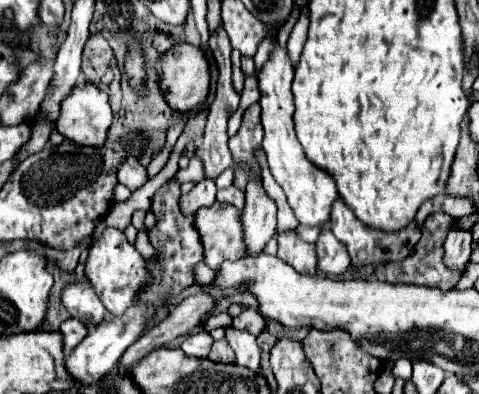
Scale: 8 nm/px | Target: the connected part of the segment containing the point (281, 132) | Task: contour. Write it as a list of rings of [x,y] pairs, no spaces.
[[[275,48],[269,56],[269,60],[265,62],[259,78],[259,90],[261,90],[261,124],[265,130],[265,140],[263,140],[263,150],[267,154],[269,160],[269,170],[273,174],[273,178],[277,180],[277,184],[283,188],[289,206],[295,212],[295,218],[301,224],[309,224],[309,226],[323,226],[329,222],[331,216],[331,208],[335,204],[337,196],[337,188],[333,184],[333,178],[329,174],[325,174],[325,170],[309,164],[309,160],[303,154],[303,147],[299,144],[297,136],[295,136],[295,128],[293,128],[293,92],[291,92],[291,84],[293,84],[293,66],[289,62],[287,50],[283,48]]]

